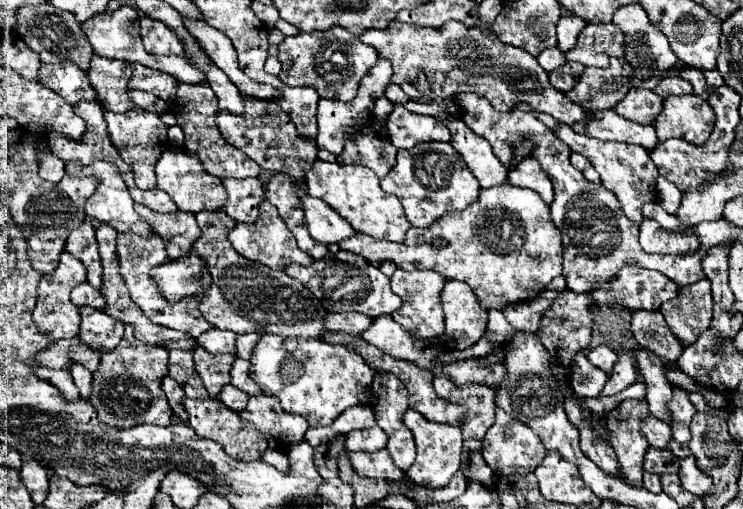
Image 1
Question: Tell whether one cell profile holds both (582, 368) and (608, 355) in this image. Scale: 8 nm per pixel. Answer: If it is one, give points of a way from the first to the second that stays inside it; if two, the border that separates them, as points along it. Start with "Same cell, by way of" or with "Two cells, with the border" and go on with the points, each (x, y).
Two cells, with the border (585, 351), (588, 360), (590, 360), (590, 362), (592, 362), (594, 366), (598, 366), (598, 368), (601, 368), (604, 372), (607, 372), (609, 375)

